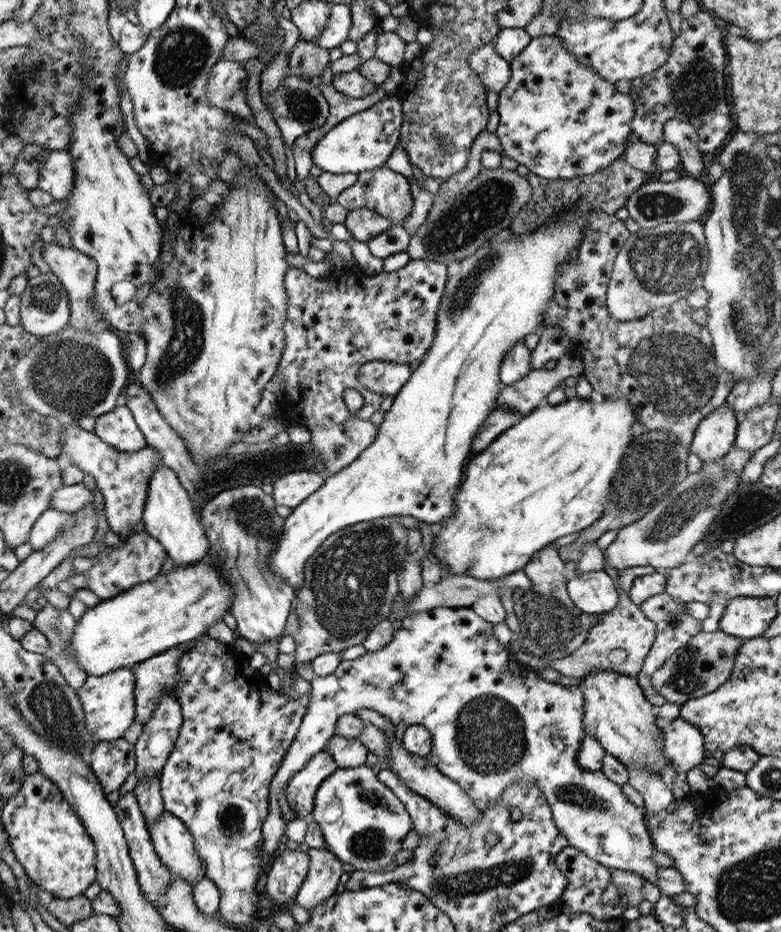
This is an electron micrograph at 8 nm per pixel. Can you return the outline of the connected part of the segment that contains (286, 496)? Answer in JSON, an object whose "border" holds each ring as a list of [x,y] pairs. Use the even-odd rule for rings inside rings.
{"border":[[[289,472],[273,482],[271,498],[276,505],[295,508],[304,498],[309,497],[322,486],[325,477],[311,472]]]}

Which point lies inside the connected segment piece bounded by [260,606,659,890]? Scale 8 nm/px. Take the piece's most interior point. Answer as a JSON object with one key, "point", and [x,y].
{"point":[493,724]}

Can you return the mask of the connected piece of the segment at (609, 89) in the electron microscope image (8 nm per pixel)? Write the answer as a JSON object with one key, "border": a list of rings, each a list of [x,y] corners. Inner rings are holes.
{"border":[[[555,33],[532,37],[519,56],[511,58],[509,71],[511,76],[498,93],[496,108],[499,121],[494,133],[501,146],[499,156],[505,154],[541,178],[567,179],[595,174],[624,152],[627,136],[632,132],[633,101],[628,93],[619,92],[611,82],[575,62]]]}

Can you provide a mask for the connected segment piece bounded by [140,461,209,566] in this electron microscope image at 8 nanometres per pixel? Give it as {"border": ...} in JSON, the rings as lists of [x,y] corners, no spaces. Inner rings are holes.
{"border":[[[160,461],[157,468],[151,472],[146,492],[140,528],[163,545],[174,566],[189,566],[199,562],[199,558],[207,554],[208,540],[200,521],[193,513],[188,493],[177,479],[177,473]]]}

